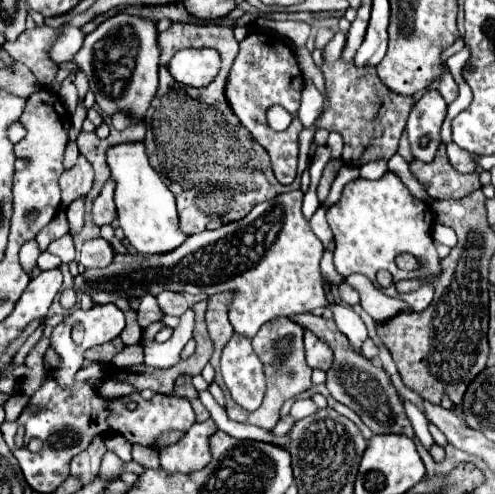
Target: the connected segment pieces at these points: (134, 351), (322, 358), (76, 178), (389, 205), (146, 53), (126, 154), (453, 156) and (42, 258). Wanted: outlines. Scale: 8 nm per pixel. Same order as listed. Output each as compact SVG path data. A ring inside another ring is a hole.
M139 344L133 346L125 346L121 352L115 354L115 364L119 368L127 368L127 366L135 366L143 362L143 350Z
M305 330L305 354L307 354L307 364L311 368L321 368L327 370L333 360L331 348L319 340L311 330Z
M81 154L77 158L77 164L67 170L65 174L61 174L61 190L63 190L63 206L69 206L71 200L89 194L91 186L93 186L93 166L91 162Z
M385 172L379 180L365 180L365 178L357 178L353 182L347 182L343 192L341 192L341 198L337 200L337 204L333 204L329 210L327 210L327 222L337 238L337 270L343 274L343 276L349 276L353 272L361 272L365 274L371 282L377 282L375 280L375 274L379 270L389 270L393 274L393 284L399 282L399 280L405 280L405 278L421 278L425 280L425 284L413 294L401 294L401 300L405 300L411 310L423 310L431 298L433 298L433 288L429 284L429 276L433 274L439 274L439 258L437 258L437 250L435 250L435 244L433 244L433 238L431 238L431 224L433 224L433 214L431 214L431 206L419 198L415 198L407 186L401 182L399 176L395 176L393 172ZM401 252L409 252L413 254L417 260L419 260L419 268L417 270L411 270L411 272L403 272L395 266L395 256L401 254Z
M115 14L85 36L73 62L87 74L89 88L95 92L97 104L105 114L125 110L133 118L145 116L147 104L157 92L157 68L161 56L157 36L159 32L153 20L129 14Z
M123 142L115 144L105 152L107 166L111 170L111 180L115 182L115 204L119 226L125 238L139 254L159 254L169 252L179 246L185 236L177 228L177 208L175 196L163 184L161 176L149 166L143 142Z
M449 144L447 146L447 156L449 156L449 162L451 166L461 172L461 174L471 174L475 172L475 162L471 160L471 154L461 150L457 144Z
M45 251L39 255L37 258L37 266L41 268L41 270L49 270L53 268L60 267L62 264L59 257Z

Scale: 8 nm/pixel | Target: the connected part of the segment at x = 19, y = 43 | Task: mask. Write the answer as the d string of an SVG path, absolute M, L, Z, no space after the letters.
M49 26L25 30L19 34L15 42L5 42L1 49L15 62L25 64L35 74L39 84L51 84L55 82L55 76L59 70L49 58L53 40L59 34L57 30L59 28L49 28Z

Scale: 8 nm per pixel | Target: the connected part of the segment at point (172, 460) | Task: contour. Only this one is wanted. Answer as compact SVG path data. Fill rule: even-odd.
M213 420L193 424L177 444L169 444L161 450L161 466L169 472L195 472L203 468L207 460L211 460L207 440L215 430Z

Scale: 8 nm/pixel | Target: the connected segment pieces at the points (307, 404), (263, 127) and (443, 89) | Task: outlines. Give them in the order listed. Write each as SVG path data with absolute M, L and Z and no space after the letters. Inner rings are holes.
M305 398L305 400L297 400L295 404L293 404L293 408L291 408L291 416L295 418L295 420L299 420L299 418L305 418L305 416L309 416L309 414L313 414L313 402L309 400L309 398Z
M251 32L239 46L239 54L233 62L225 96L241 124L253 134L253 138L269 152L271 166L281 184L291 184L297 172L297 136L303 130L301 120L297 118L299 102L301 102L301 88L303 88L303 76L295 60L295 52L285 46L287 42L279 36L273 36L269 32ZM273 104L283 106L291 116L293 122L285 132L275 132L269 128L265 110Z
M445 72L445 74L441 76L439 92L441 92L441 96L445 98L447 104L451 104L451 102L457 98L457 84L455 84L455 80L453 80L453 76L451 76L449 72Z

